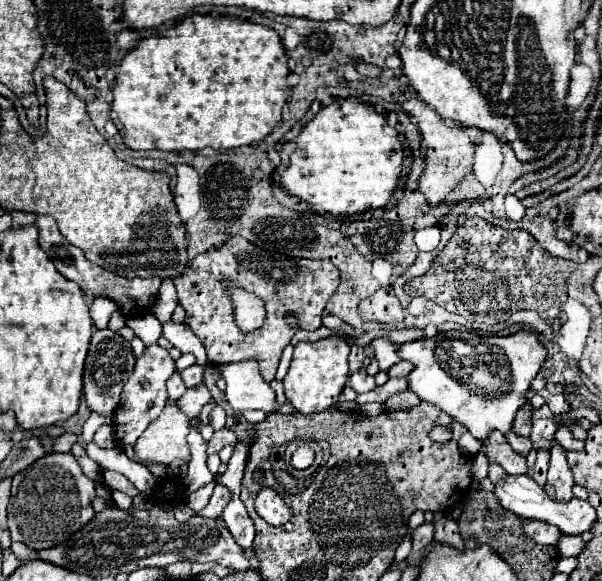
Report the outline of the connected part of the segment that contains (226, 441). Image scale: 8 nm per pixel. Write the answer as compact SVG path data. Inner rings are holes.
M222 429L222 431L216 431L214 437L208 441L206 445L206 455L212 455L212 453L220 453L222 447L226 445L234 445L236 441L236 433L230 431L230 429Z

